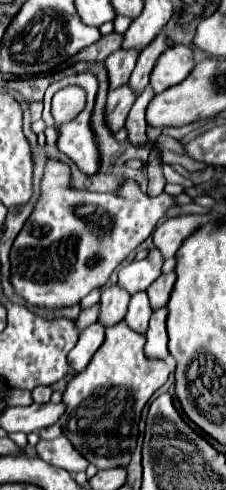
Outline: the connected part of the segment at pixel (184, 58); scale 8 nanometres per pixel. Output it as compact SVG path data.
M185 45L169 47L157 61L151 73L151 85L155 93L163 93L165 89L179 85L195 67L193 51Z

